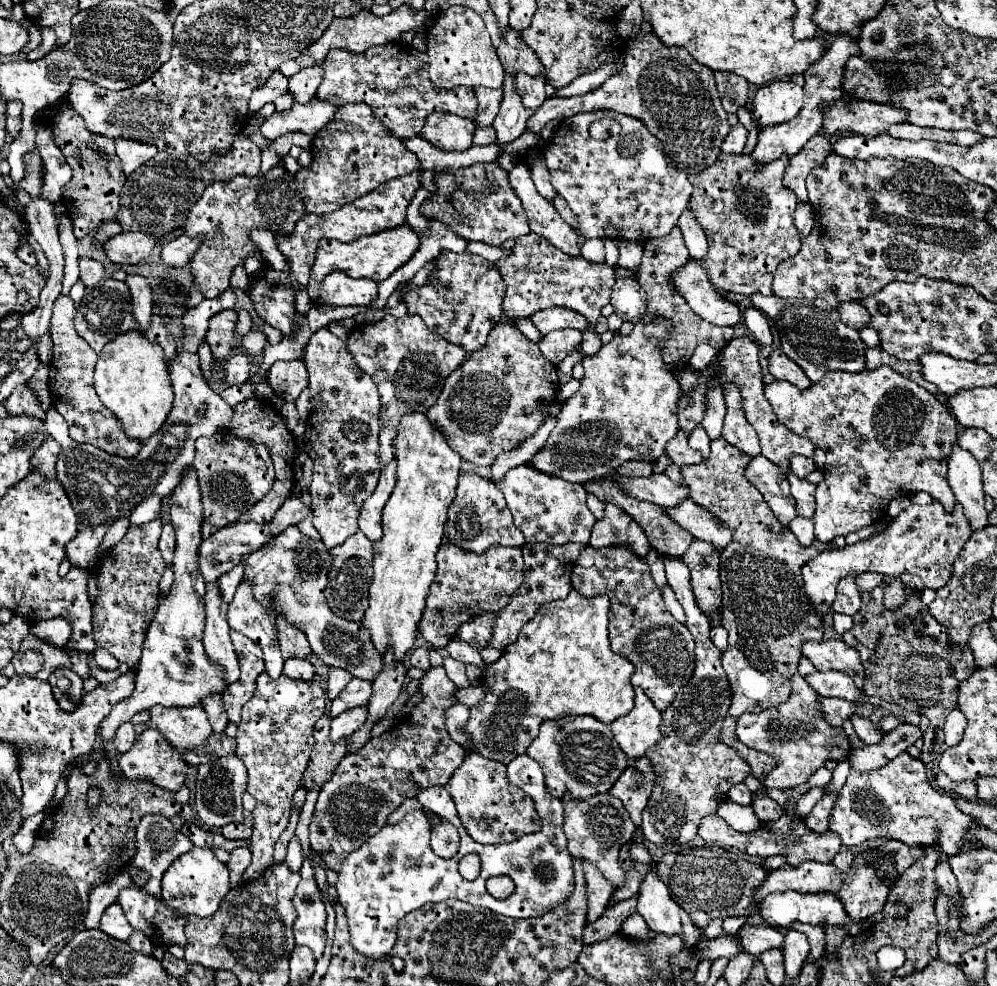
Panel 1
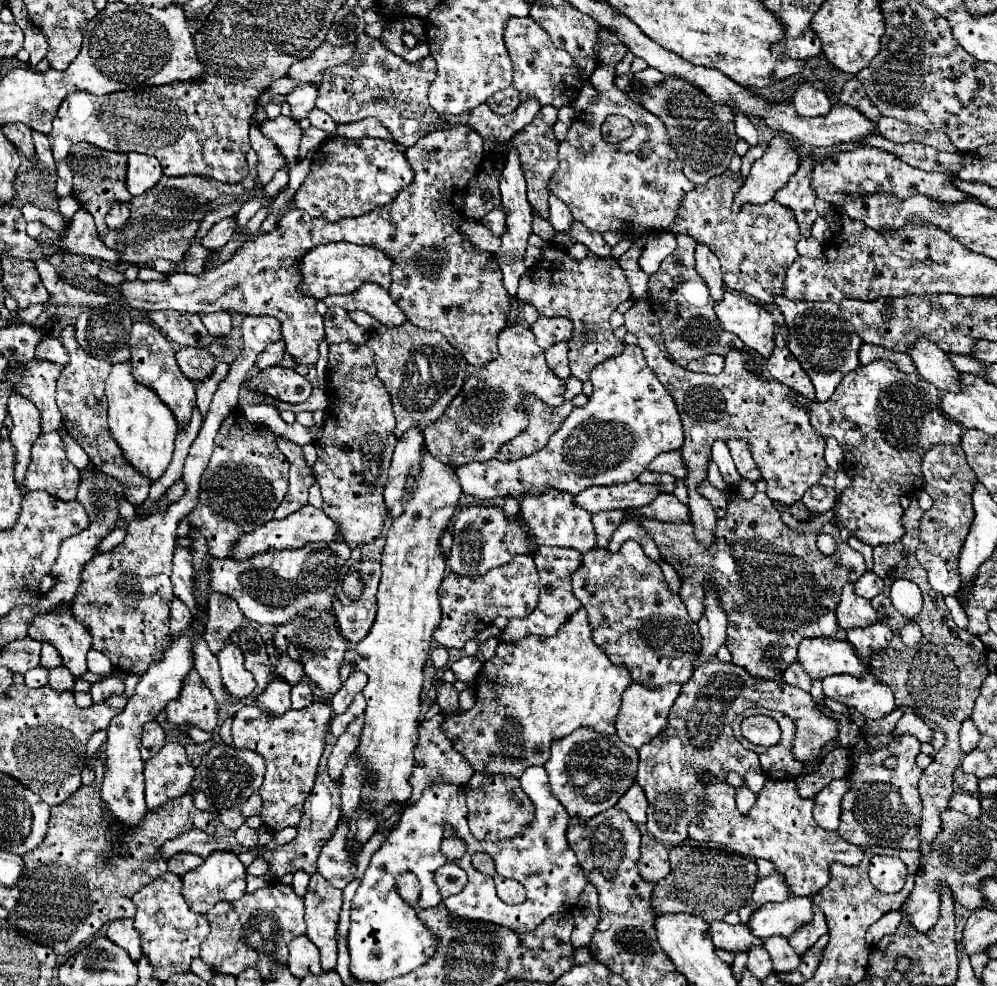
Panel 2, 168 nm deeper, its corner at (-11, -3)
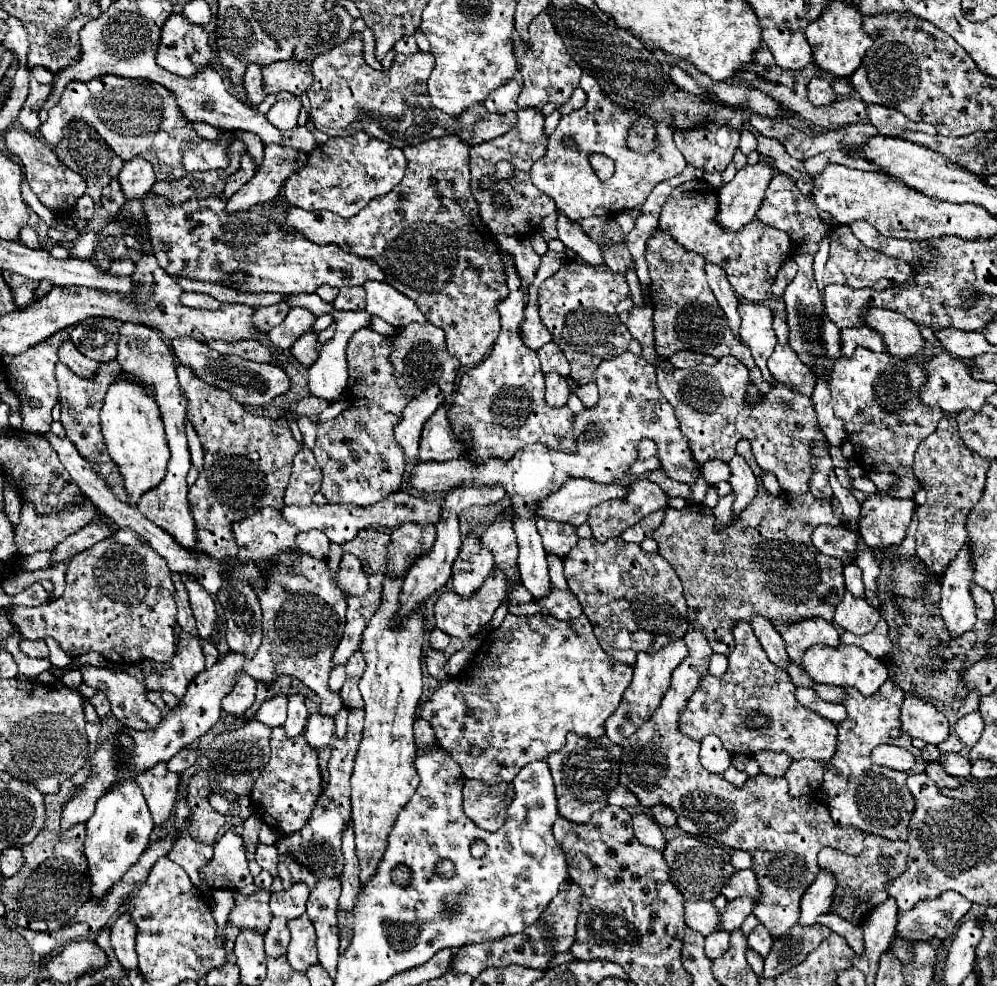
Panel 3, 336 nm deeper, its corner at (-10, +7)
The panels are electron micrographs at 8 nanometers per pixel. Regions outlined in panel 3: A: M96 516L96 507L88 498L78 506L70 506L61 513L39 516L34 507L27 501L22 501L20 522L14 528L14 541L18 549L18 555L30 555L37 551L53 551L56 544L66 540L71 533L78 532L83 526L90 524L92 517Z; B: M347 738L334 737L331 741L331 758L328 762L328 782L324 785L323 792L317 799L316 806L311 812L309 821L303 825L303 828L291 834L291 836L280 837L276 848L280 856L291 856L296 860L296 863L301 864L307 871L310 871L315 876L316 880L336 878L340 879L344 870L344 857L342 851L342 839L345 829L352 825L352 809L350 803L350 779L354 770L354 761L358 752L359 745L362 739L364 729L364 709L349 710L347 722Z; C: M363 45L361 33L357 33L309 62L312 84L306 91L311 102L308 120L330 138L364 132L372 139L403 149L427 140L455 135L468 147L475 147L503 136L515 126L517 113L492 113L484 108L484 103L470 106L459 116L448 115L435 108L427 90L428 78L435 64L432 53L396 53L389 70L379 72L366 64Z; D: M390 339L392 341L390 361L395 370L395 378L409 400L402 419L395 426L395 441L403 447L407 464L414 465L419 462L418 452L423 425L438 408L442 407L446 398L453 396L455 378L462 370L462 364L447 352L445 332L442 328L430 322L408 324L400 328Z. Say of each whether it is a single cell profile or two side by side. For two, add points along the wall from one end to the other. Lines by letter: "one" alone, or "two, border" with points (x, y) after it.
A: one
B: one
C: one
D: two, border (446, 397), (436, 383), (429, 383), (409, 400)

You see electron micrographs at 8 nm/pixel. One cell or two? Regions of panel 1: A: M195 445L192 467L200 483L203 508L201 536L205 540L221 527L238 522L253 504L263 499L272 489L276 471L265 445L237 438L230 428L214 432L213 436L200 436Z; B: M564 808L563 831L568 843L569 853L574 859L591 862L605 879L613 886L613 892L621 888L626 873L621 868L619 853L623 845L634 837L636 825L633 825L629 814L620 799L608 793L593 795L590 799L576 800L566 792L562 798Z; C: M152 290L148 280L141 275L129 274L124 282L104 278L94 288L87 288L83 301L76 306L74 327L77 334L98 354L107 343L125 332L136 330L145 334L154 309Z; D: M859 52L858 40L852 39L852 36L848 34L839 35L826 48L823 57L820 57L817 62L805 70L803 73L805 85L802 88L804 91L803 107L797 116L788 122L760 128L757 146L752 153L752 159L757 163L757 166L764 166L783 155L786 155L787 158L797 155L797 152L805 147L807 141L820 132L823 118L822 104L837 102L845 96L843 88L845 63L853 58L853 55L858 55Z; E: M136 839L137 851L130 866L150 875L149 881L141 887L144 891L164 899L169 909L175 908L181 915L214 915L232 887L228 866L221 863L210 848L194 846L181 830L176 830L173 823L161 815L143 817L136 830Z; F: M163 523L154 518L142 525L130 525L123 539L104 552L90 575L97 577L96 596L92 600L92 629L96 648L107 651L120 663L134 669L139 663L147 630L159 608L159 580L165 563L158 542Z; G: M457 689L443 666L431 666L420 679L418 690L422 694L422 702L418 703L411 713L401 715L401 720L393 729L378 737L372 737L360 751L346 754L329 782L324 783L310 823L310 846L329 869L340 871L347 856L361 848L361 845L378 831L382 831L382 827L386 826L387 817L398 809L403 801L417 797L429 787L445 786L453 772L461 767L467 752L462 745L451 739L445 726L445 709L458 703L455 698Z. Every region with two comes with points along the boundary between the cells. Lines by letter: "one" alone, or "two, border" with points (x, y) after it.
A: one
B: one
C: two, border (124, 281), (130, 294), (132, 317), (136, 322), (136, 329)
D: one
E: two, border (194, 846), (184, 852), (164, 871), (160, 881), (160, 896)
F: one
G: one

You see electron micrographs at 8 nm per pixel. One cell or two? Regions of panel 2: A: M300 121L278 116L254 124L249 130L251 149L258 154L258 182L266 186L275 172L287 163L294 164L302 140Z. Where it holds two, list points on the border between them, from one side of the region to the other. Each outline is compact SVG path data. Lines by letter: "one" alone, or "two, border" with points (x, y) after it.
A: two, border (259, 125), (258, 128), (272, 141), (286, 158), (287, 162)

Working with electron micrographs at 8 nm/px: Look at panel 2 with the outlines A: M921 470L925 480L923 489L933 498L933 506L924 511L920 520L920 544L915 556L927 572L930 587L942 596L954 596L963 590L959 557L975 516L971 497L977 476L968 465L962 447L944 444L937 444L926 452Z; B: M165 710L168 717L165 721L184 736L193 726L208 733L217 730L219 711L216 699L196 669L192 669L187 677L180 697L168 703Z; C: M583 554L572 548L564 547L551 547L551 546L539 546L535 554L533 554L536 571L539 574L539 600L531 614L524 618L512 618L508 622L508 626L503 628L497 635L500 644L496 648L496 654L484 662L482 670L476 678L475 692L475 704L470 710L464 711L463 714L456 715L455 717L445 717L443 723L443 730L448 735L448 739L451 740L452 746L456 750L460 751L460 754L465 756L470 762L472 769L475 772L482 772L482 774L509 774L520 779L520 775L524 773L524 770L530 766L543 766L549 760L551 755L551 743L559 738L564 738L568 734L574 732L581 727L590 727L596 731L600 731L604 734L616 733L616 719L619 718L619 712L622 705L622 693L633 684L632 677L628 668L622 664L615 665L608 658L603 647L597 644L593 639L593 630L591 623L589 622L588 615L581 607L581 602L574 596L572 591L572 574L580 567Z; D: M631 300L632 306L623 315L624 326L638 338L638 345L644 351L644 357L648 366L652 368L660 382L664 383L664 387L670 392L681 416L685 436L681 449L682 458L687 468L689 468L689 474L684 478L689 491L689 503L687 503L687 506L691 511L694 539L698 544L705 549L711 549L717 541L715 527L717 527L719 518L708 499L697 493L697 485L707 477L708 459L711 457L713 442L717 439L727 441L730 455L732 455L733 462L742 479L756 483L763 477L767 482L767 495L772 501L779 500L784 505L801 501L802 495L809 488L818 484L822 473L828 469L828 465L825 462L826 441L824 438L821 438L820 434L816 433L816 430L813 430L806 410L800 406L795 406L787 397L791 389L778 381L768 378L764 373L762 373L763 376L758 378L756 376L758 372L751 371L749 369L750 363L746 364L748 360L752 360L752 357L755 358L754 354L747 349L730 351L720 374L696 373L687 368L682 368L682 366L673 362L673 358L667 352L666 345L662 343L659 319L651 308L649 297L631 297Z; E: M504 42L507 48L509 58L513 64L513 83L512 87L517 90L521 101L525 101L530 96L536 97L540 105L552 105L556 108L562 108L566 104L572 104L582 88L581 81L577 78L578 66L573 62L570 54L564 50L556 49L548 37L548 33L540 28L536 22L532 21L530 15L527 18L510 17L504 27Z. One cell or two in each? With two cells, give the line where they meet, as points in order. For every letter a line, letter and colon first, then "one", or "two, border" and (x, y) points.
A: one
B: one
C: two, border (580, 607), (557, 628), (555, 634), (550, 636), (528, 634), (517, 641), (500, 643)
D: two, border (727, 441), (734, 437), (742, 437), (748, 443), (755, 464), (763, 476)
E: one

